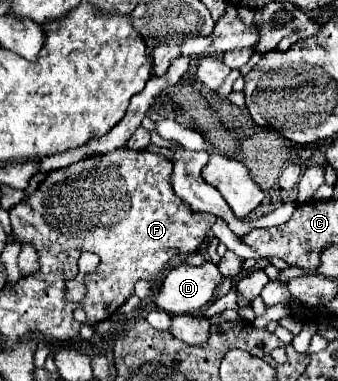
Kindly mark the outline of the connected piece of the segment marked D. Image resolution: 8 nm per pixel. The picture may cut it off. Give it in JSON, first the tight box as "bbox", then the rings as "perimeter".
{"bbox":[156,261,222,315],"perimeter":[[[206,261],[200,267],[174,267],[162,283],[156,305],[170,315],[192,313],[194,309],[200,309],[214,299],[220,283],[222,273],[212,261]]]}

